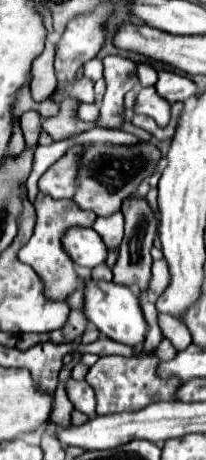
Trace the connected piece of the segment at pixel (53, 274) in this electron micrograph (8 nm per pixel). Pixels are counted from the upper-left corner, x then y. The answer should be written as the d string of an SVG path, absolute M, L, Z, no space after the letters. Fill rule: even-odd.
M45 194L37 196L35 210L37 210L35 232L29 238L29 242L19 250L19 260L23 264L29 264L39 274L39 278L45 282L49 298L53 298L53 300L67 300L67 296L79 286L81 278L79 278L79 274L75 270L73 260L67 256L61 240L63 240L65 232L69 228L73 228L73 226L91 228L95 218L97 218L97 214L93 214L89 210L79 210L71 200L53 200L53 198L45 196Z

